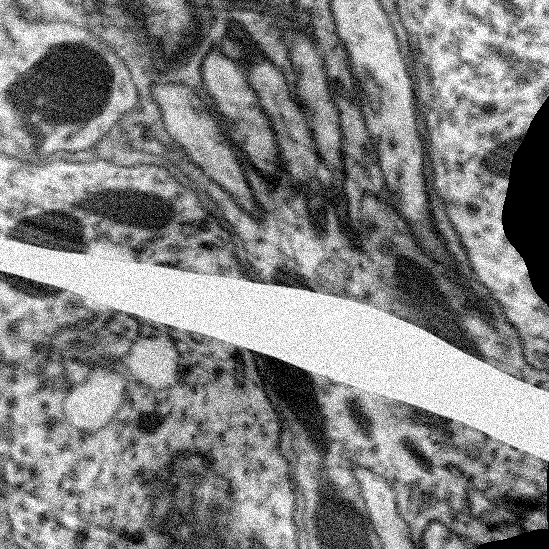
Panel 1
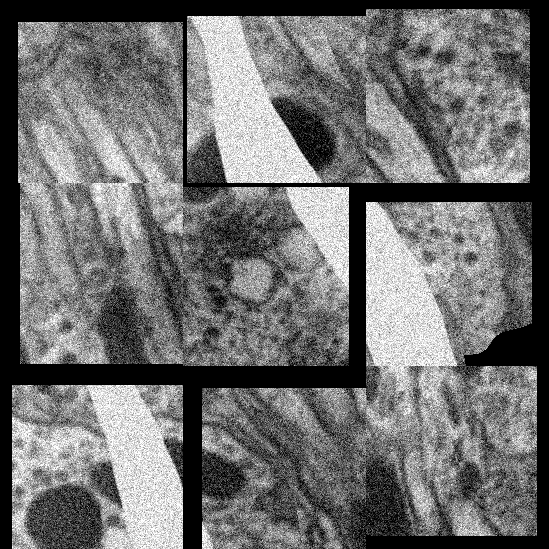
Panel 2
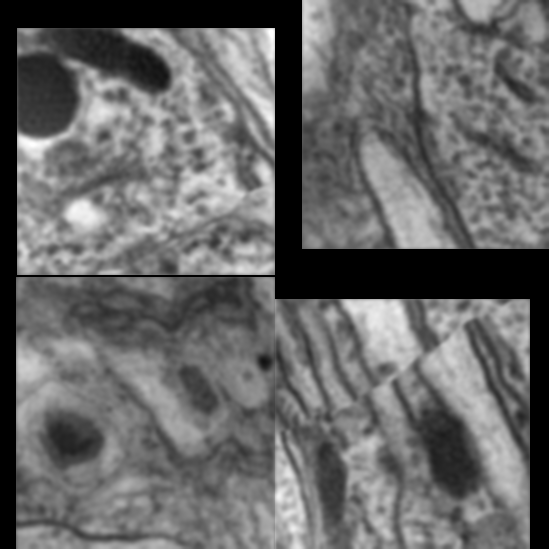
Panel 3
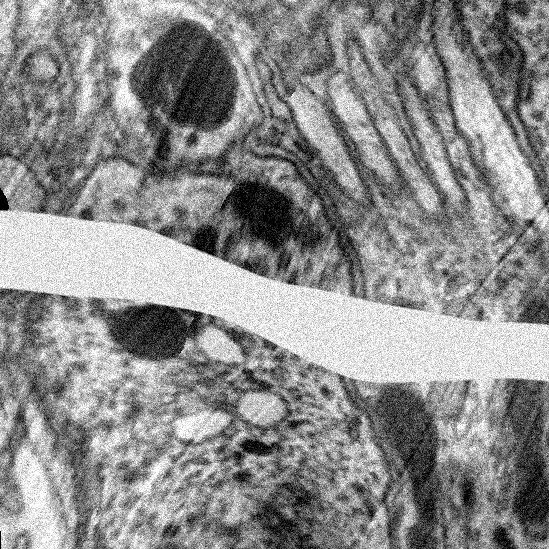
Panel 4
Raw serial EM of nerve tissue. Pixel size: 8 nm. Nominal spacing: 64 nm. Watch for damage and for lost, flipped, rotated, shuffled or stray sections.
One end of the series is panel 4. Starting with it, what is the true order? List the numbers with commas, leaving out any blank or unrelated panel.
4, 1, 2, 3

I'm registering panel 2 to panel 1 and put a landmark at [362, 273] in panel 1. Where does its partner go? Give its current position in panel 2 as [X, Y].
[66, 304]

